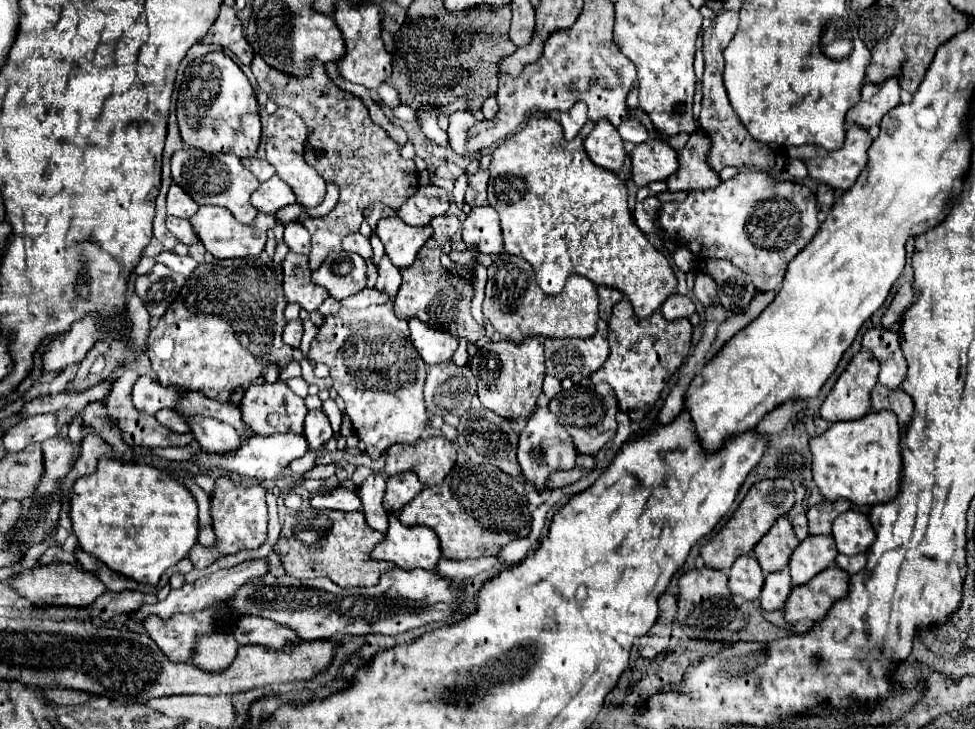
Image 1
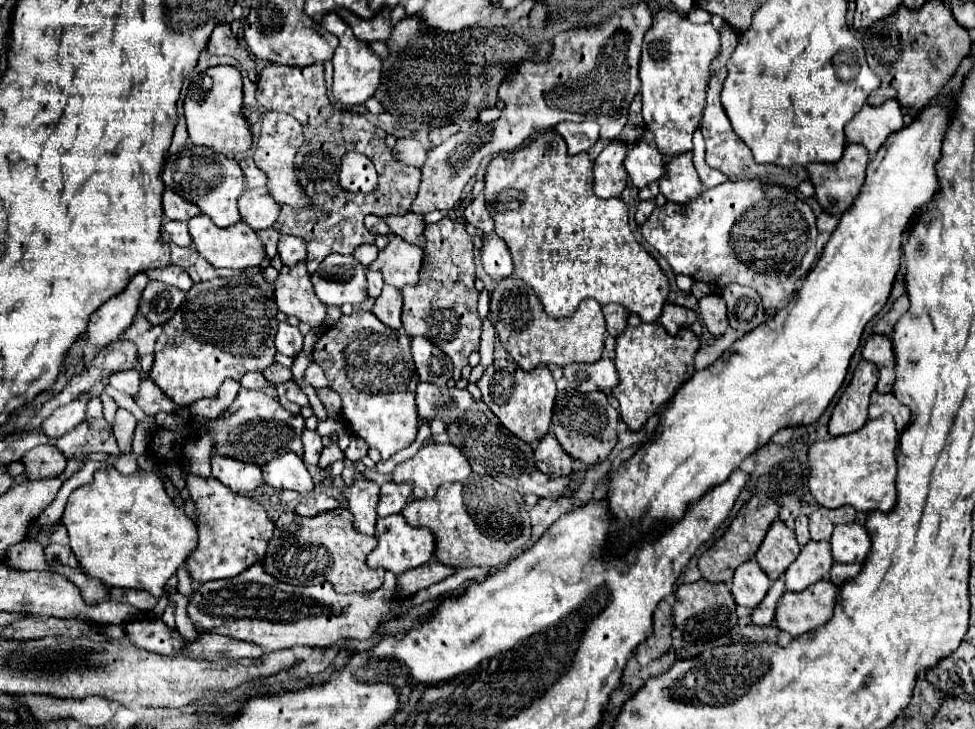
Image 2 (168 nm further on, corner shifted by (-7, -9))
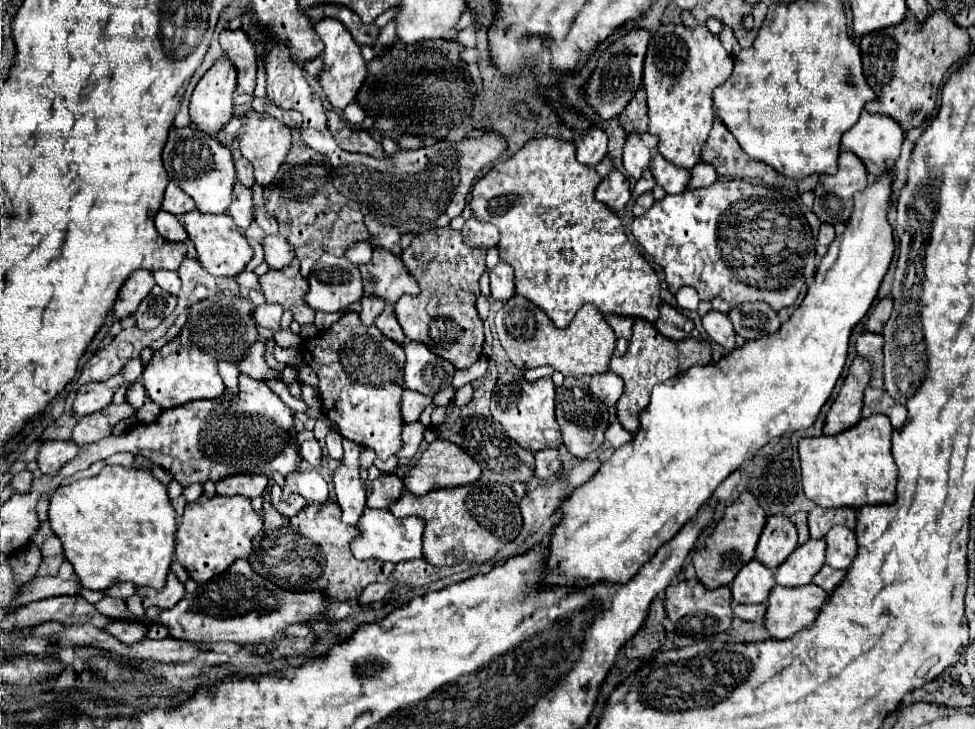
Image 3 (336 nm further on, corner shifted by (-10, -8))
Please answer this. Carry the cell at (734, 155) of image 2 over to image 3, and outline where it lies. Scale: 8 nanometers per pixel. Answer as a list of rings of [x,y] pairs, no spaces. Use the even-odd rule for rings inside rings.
[[[714,119],[714,125],[712,125],[712,131],[704,143],[704,149],[702,149],[702,159],[710,165],[714,165],[716,173],[720,177],[732,177],[732,179],[760,179],[762,183],[766,185],[774,185],[774,187],[786,187],[786,189],[796,189],[798,193],[804,193],[804,191],[812,191],[818,183],[818,175],[808,175],[806,179],[798,179],[798,183],[794,183],[794,179],[786,179],[784,175],[778,175],[778,171],[770,171],[770,167],[766,167],[764,163],[758,163],[756,159],[750,159],[742,147],[738,147],[738,141],[730,135],[728,127],[720,121],[720,119]]]

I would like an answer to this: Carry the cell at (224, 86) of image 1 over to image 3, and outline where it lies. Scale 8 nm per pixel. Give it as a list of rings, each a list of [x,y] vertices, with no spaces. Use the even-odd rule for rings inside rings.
[[[218,59],[198,81],[190,97],[190,121],[206,135],[218,133],[232,119],[236,71],[228,59]]]

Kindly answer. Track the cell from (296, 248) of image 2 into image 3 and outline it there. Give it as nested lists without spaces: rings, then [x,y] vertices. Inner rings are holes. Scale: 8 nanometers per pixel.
[[[270,235],[264,239],[264,261],[272,269],[282,269],[294,259],[294,249],[280,235]]]

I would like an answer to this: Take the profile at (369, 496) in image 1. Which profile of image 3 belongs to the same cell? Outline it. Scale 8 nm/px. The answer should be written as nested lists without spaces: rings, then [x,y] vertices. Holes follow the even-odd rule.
[[[344,439],[344,459],[332,477],[336,501],[342,509],[342,521],[348,525],[358,525],[358,519],[366,507],[366,487],[360,479],[358,455],[360,447],[350,443],[350,439]]]

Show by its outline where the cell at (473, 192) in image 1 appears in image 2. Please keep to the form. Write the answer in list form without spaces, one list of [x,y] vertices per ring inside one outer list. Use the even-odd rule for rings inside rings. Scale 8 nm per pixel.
[[[483,194],[467,206],[467,210],[465,210],[465,220],[467,220],[471,226],[479,228],[481,232],[493,232],[493,220],[491,220],[491,214],[487,212],[487,208],[485,208]]]

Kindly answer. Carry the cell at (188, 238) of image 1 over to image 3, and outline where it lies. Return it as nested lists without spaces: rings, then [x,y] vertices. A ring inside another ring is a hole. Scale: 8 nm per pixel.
[[[162,209],[156,215],[156,229],[168,241],[186,241],[188,239],[186,229],[182,227],[182,221],[176,215],[170,215]]]

